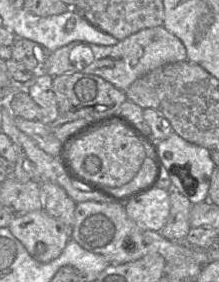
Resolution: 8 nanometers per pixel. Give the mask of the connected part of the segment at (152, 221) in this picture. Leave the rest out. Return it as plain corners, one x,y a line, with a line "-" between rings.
156,187
130,201
124,208
135,223
148,230
160,232
170,214
170,193

